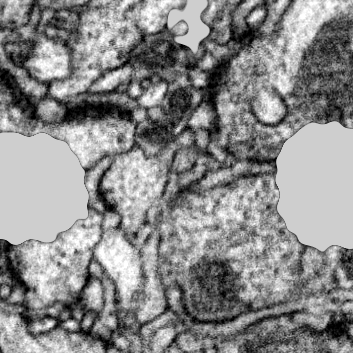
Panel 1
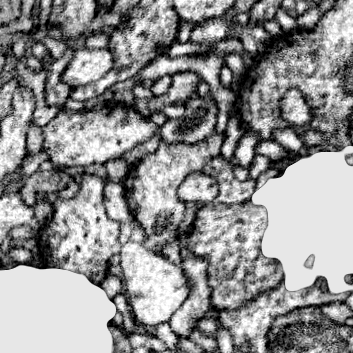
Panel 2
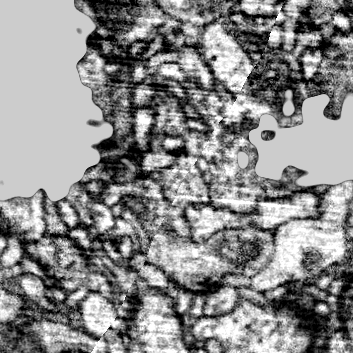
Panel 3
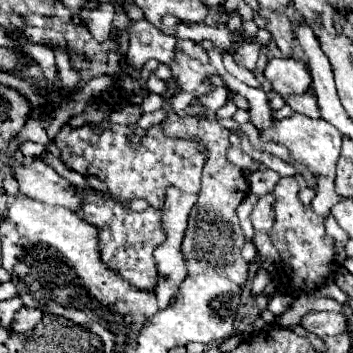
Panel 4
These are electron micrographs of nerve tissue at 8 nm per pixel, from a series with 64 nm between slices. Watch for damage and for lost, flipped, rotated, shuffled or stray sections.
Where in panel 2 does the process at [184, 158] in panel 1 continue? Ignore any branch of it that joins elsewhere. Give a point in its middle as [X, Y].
[197, 189]

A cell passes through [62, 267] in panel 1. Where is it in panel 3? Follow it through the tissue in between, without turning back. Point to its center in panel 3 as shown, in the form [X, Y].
[275, 341]

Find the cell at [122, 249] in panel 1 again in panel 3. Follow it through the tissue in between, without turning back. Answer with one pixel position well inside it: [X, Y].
[303, 248]

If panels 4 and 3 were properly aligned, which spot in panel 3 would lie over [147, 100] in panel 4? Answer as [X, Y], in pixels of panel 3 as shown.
[118, 172]

